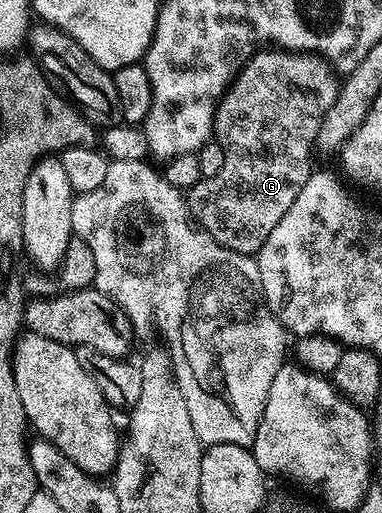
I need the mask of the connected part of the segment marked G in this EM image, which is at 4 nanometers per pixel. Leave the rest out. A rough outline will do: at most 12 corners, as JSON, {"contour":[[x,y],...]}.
{"contour":[[261,48],[225,87],[192,221],[256,255],[314,173],[339,78]]}

